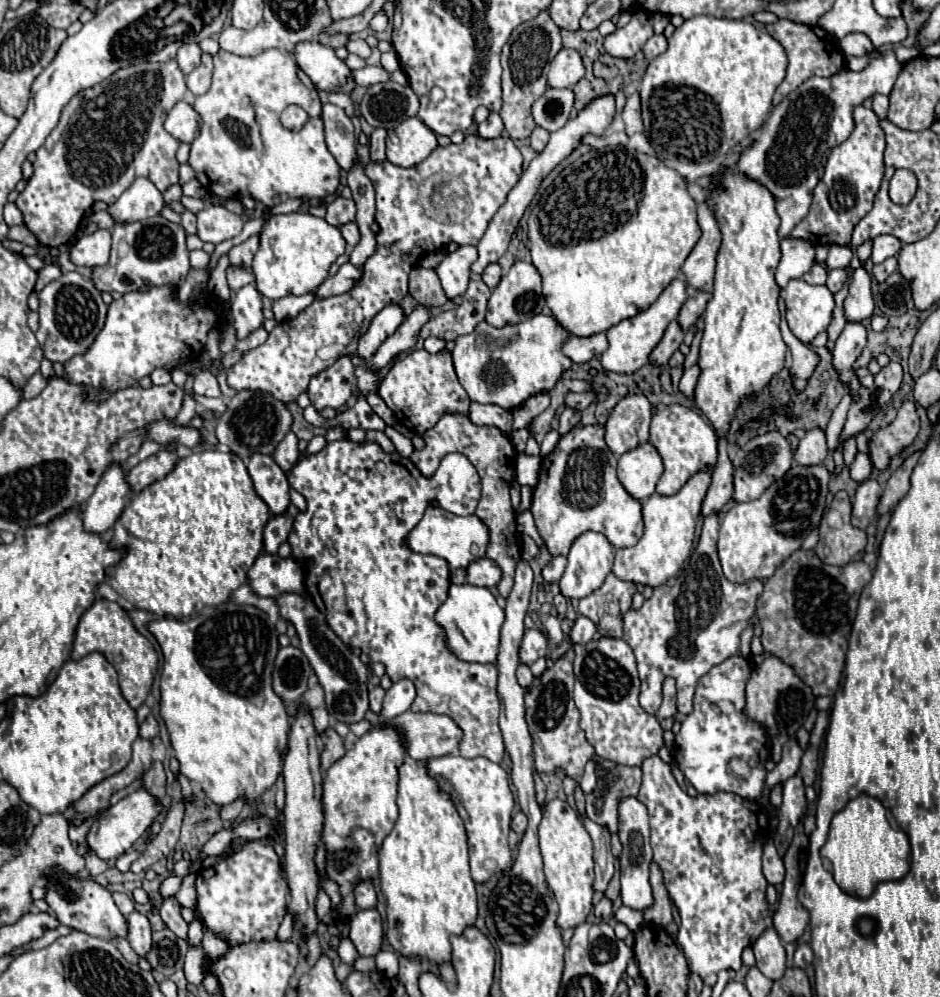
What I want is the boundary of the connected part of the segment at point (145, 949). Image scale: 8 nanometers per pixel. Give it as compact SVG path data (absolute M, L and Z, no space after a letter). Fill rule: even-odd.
M131 912L127 916L127 922L129 922L129 944L131 948L141 956L145 958L151 950L151 926L149 926L149 920L139 914L139 912Z

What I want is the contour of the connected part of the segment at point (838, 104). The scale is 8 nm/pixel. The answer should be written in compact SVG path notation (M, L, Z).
M881 50L877 58L861 72L841 70L829 78L811 76L797 90L773 106L763 122L759 136L751 140L737 162L737 172L749 174L749 178L767 186L777 202L777 214L781 218L779 238L787 238L793 226L807 214L811 206L811 194L817 186L831 148L845 142L853 130L853 106L863 100L883 94L891 96L891 90L901 72L901 62L893 50Z

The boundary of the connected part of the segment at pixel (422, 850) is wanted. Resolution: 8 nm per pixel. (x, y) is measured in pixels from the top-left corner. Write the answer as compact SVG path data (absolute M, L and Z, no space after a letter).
M427 762L399 766L399 820L385 836L379 850L381 890L387 898L387 940L405 956L425 956L431 962L451 960L451 934L461 934L477 918L477 892L469 872L465 824L455 808L453 798L441 790L437 778L427 772Z

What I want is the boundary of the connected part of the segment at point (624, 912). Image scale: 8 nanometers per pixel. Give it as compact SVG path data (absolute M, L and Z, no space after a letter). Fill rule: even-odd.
M627 906L617 908L615 918L617 918L619 922L623 922L631 932L639 930L639 926L643 924L643 914L641 914L639 910L633 910L633 908L627 908Z

